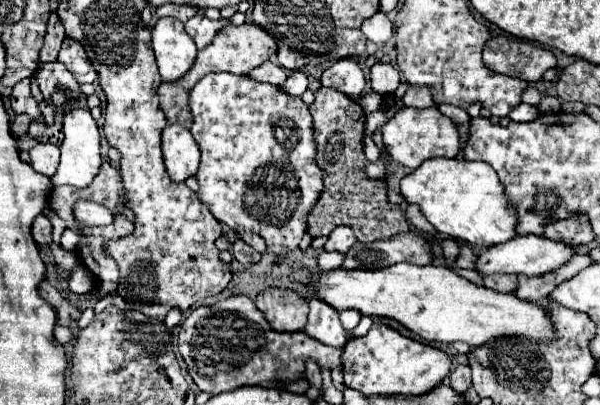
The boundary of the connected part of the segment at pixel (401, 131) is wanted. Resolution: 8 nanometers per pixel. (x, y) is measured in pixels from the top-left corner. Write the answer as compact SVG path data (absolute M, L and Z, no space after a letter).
M402 107L400 111L394 113L390 121L384 123L382 127L384 135L384 147L388 155L410 169L416 169L424 159L432 157L456 157L460 151L460 141L458 141L458 129L456 125L438 111L438 107L428 107L428 109L412 109L412 107Z

